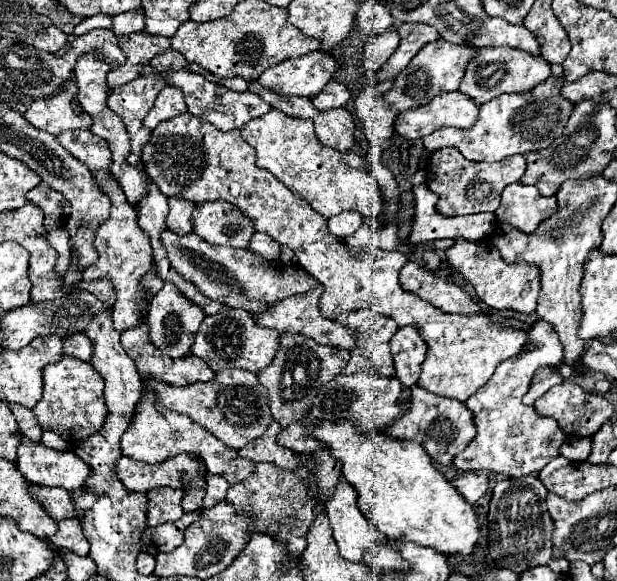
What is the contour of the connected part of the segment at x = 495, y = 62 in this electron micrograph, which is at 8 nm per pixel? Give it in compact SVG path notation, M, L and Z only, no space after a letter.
M482 47L482 49L474 49L478 51L464 73L464 79L460 83L460 91L464 95L470 95L472 99L476 99L478 105L502 95L502 93L522 93L522 91L530 91L532 87L536 87L538 83L542 83L544 79L550 77L550 63L546 63L544 59L534 59L532 55L526 55L526 51L514 51L508 47Z

